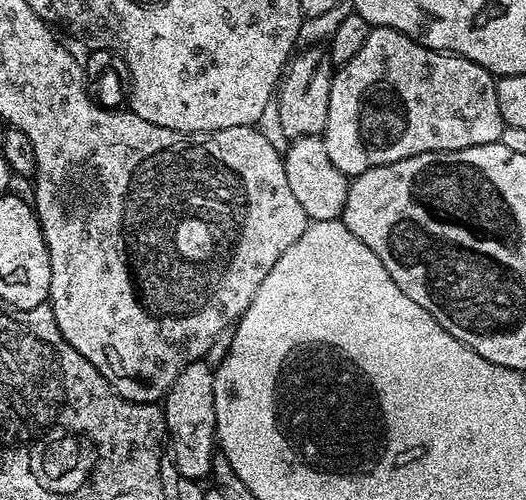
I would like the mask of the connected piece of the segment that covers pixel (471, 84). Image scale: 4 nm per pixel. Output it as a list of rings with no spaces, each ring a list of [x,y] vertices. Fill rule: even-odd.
[[[374,26],[369,31],[367,41],[363,48],[347,60],[347,64],[336,67],[332,73],[331,90],[327,100],[327,124],[323,131],[327,156],[331,158],[331,164],[343,172],[346,176],[356,176],[367,172],[367,168],[375,168],[383,164],[391,164],[395,160],[403,160],[407,156],[419,156],[423,152],[439,152],[440,150],[458,150],[459,148],[471,148],[479,144],[491,144],[501,140],[501,133],[505,131],[506,124],[500,115],[499,97],[496,95],[498,79],[488,74],[479,64],[475,64],[466,58],[460,58],[457,54],[447,54],[439,50],[432,50],[399,32],[395,28],[386,26]]]

